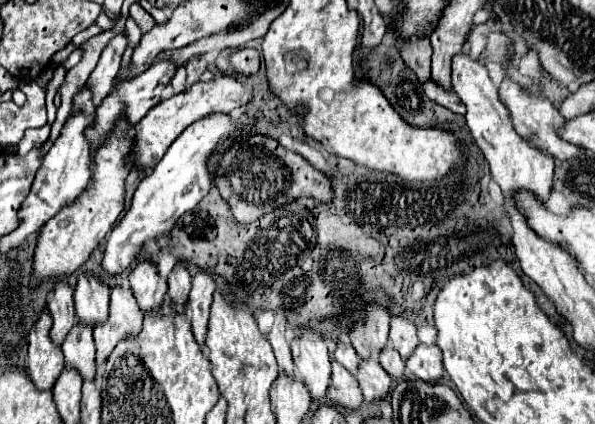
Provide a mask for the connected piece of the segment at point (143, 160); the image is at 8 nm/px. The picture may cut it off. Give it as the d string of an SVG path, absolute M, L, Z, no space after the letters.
M216 76L214 80L208 82L196 82L192 86L188 86L182 94L172 96L168 100L162 100L154 110L150 110L138 124L136 124L136 140L134 140L134 164L142 166L142 168L154 168L158 164L158 160L162 160L162 156L166 154L166 150L170 148L170 144L196 120L200 120L202 116L208 116L212 112L234 112L238 108L248 106L248 102L252 100L254 88L248 84L242 84L236 76Z

